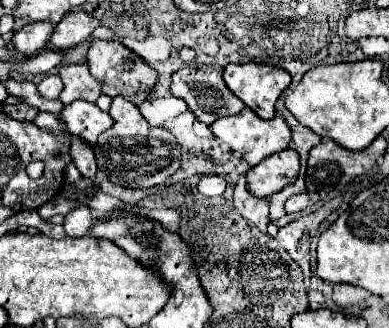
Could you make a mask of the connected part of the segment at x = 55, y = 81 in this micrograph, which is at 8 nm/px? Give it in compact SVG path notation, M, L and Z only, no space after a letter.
M48 75L48 77L44 77L44 79L40 81L40 93L42 93L44 97L48 97L48 99L58 99L58 95L60 95L62 89L64 89L64 87L62 87L60 75Z

